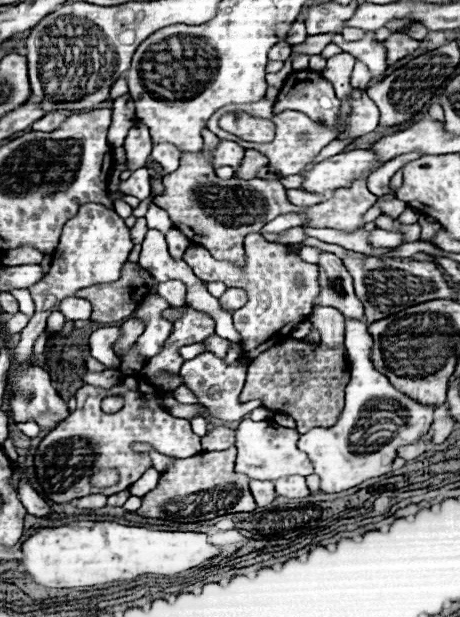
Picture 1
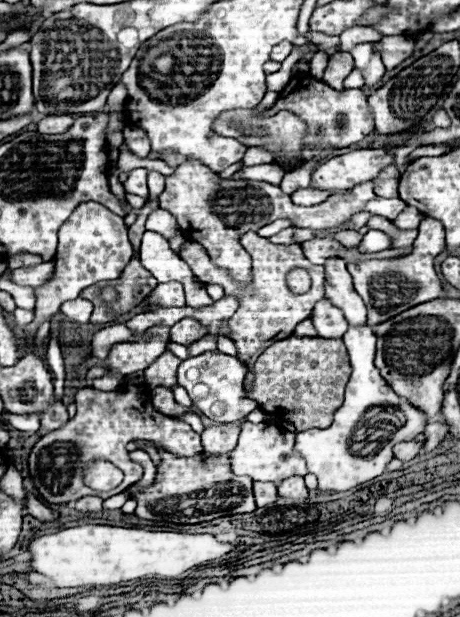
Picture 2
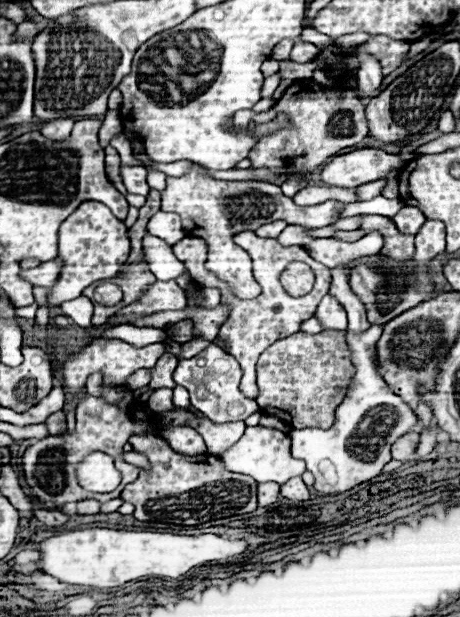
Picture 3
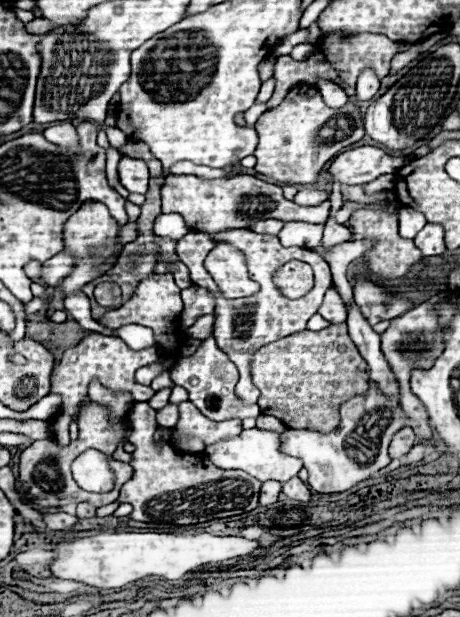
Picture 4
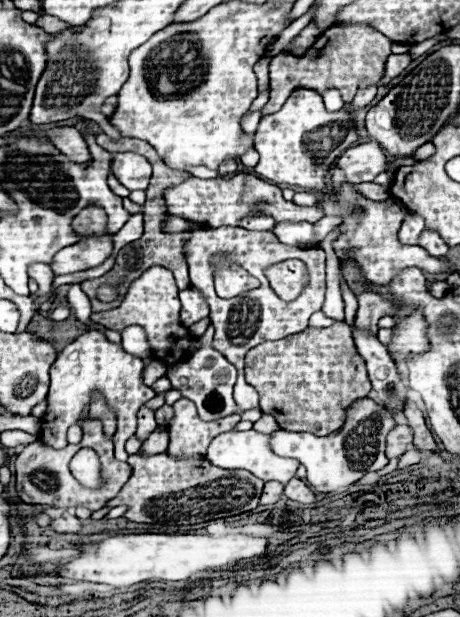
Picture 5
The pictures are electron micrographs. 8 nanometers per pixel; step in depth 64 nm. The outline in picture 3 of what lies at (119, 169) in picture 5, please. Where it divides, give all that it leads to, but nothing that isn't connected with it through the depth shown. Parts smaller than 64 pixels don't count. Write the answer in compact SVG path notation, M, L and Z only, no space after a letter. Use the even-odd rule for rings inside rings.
M122 166L120 174L122 174L122 182L130 194L140 194L140 196L148 194L148 190L150 190L146 184L148 170L144 166Z

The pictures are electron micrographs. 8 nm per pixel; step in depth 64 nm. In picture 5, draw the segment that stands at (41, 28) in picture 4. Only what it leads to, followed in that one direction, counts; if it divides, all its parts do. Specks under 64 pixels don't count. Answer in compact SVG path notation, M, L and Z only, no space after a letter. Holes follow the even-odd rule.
M40 16L38 22L36 22L36 26L38 26L38 28L44 28L44 30L50 32L50 34L60 34L60 32L72 28L70 24L60 22L60 18L48 18L48 16Z

